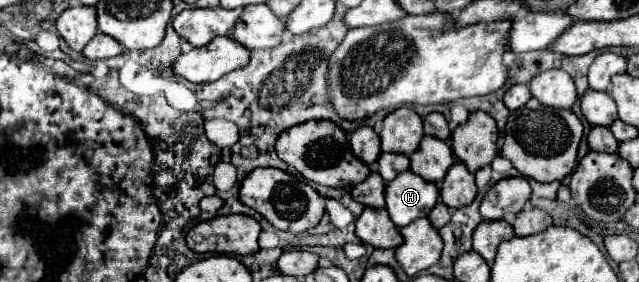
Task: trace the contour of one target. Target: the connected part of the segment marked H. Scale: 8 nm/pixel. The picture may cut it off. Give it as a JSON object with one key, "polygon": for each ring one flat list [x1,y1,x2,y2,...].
{"polygon":[[401,172,385,188,387,212,397,228,407,226,409,222,429,216,439,198,439,186,427,182,415,172]]}

